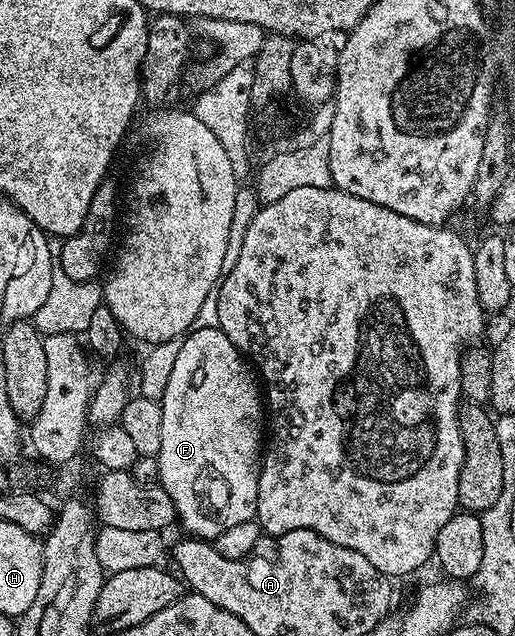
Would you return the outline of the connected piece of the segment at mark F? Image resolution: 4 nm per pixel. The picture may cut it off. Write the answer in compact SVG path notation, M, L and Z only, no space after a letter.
M195 327L179 341L177 360L163 392L159 480L173 499L183 533L214 539L237 523L256 520L259 466L265 448L265 397L257 373L217 327Z

